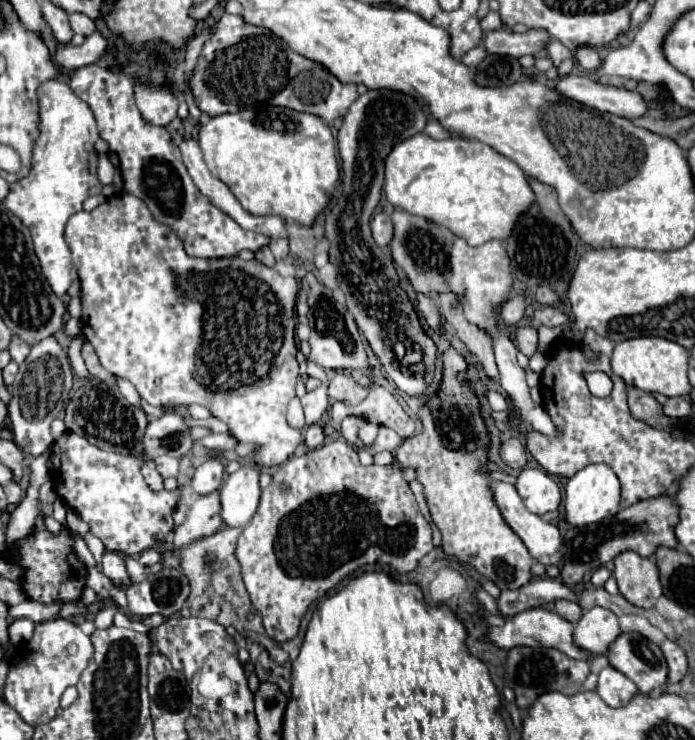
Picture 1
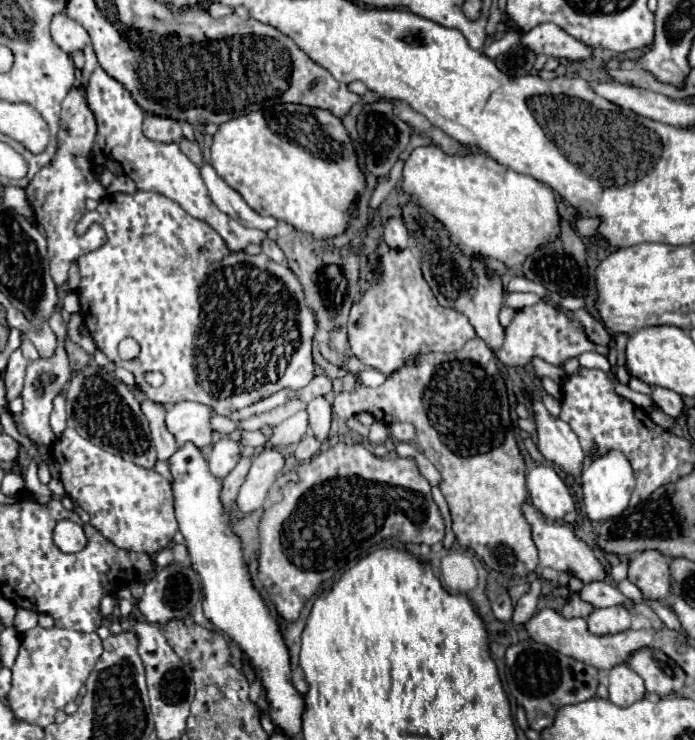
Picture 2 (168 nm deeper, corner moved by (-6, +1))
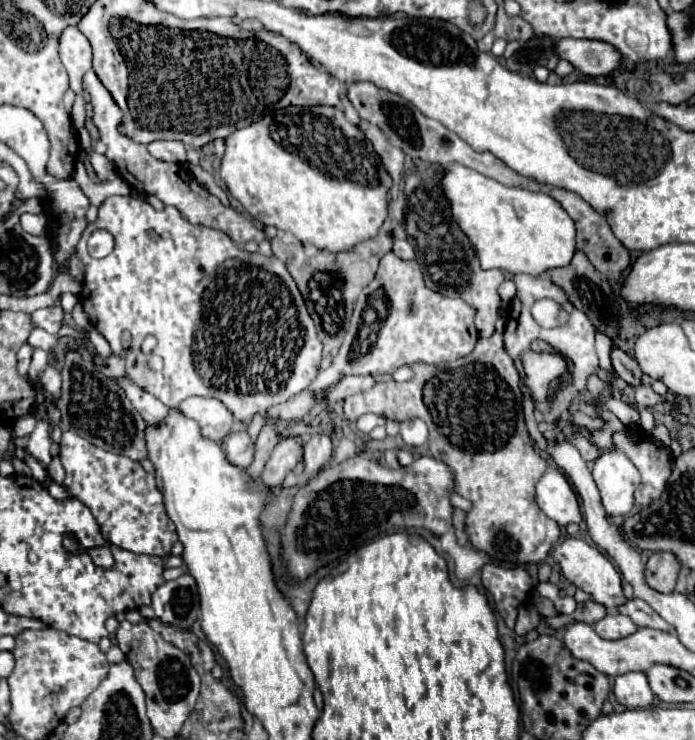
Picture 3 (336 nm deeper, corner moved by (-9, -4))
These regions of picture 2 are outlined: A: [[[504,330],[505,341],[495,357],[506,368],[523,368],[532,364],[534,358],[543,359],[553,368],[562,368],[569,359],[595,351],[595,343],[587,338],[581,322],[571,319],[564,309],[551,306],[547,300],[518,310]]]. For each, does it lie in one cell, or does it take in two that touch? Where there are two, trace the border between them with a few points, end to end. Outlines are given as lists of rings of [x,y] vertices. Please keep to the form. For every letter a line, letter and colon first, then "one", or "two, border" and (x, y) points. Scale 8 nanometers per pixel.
A: one

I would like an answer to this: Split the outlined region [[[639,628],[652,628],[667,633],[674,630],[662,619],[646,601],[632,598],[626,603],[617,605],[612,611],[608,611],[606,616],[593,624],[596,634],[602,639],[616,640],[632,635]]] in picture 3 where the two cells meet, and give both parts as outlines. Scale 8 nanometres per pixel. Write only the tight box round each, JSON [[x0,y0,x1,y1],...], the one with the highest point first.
[[612,598,674,633],[593,611,639,640]]

